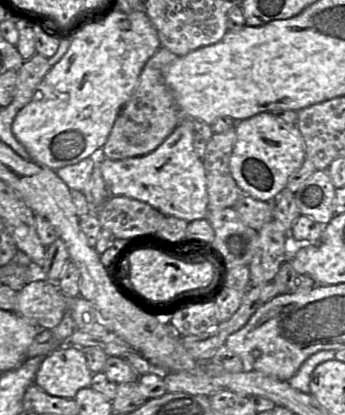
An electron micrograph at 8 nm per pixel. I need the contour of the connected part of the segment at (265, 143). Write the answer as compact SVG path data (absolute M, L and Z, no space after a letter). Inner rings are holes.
M262 112L251 118L237 121L235 131L237 140L229 162L232 177L244 194L264 202L275 200L286 188L290 176L306 159L305 142L297 124L287 123L270 112Z

